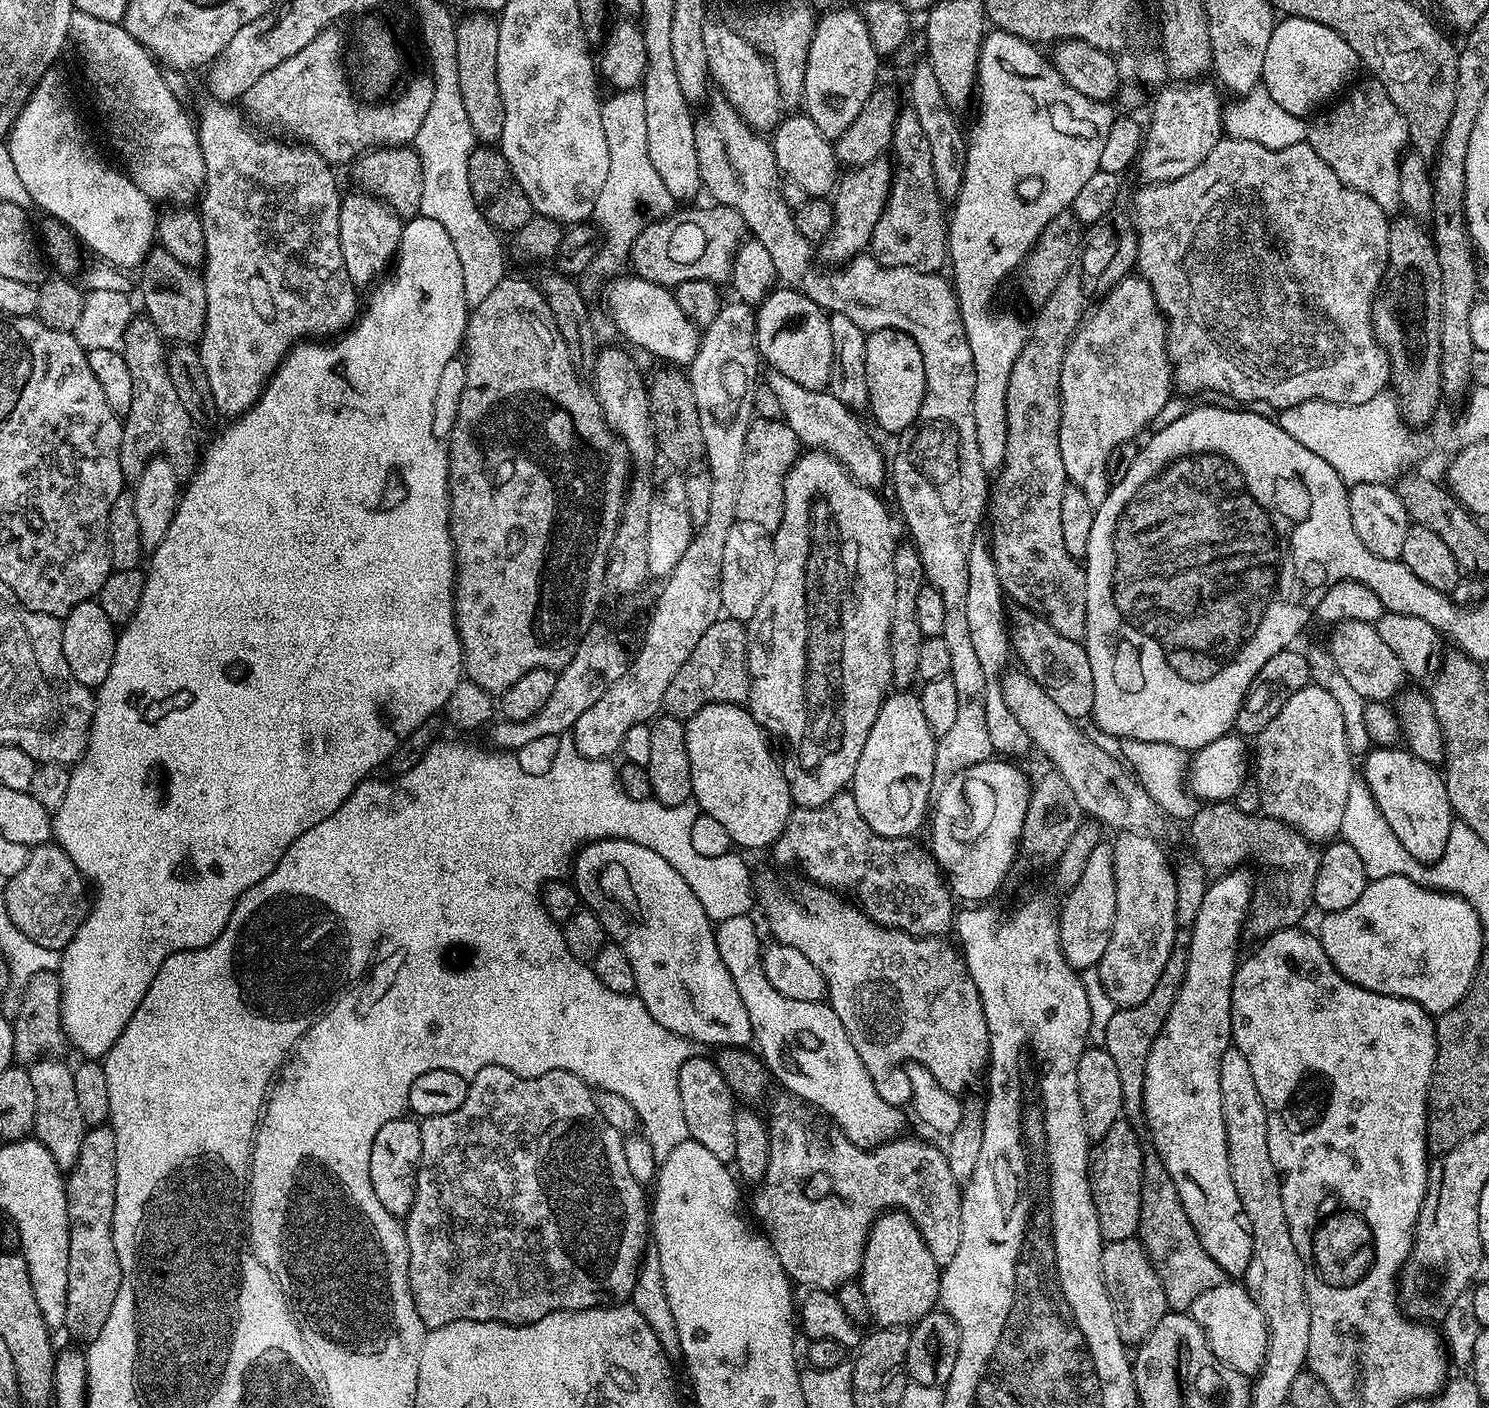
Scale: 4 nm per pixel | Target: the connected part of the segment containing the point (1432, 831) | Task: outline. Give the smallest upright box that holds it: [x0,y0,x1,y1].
[1362,747,1454,862]

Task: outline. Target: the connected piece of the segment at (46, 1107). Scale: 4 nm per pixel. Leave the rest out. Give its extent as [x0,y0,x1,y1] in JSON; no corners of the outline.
[28,1058,86,1170]

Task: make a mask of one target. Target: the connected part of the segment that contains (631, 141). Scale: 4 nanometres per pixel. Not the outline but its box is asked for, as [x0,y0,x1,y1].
[592,90,674,278]

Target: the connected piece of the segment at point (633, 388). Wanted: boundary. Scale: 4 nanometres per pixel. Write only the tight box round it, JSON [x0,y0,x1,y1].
[590,347,658,468]

